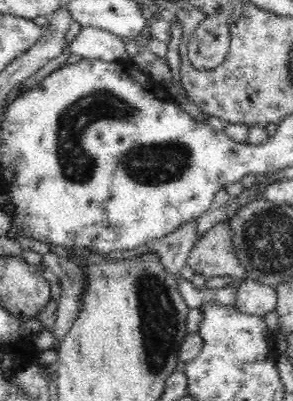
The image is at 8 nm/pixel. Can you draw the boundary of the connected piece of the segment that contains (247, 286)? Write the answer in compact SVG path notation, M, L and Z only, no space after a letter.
M247 277L236 283L236 289L235 305L243 314L264 317L276 310L277 291L274 286Z

